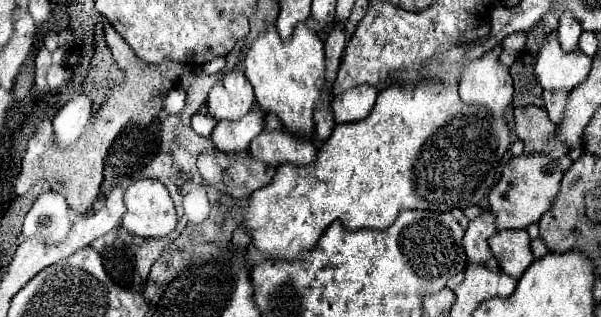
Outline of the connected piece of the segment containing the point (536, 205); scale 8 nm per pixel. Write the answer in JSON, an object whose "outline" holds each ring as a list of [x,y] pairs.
{"outline":[[[528,154],[512,158],[502,172],[500,182],[488,196],[490,210],[496,214],[498,230],[526,230],[530,224],[538,222],[542,214],[550,210],[550,204],[558,196],[564,170],[558,168],[556,160],[542,154]]]}

